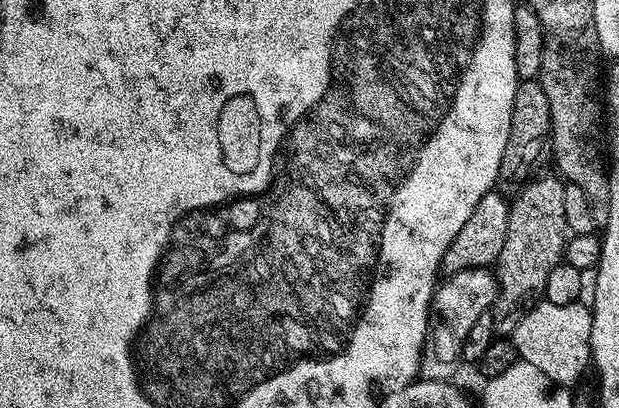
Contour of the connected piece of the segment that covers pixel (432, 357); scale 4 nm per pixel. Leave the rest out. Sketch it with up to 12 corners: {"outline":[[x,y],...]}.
{"outline":[[490,269],[438,283],[419,365],[429,382],[454,379],[465,336],[495,305]]}

